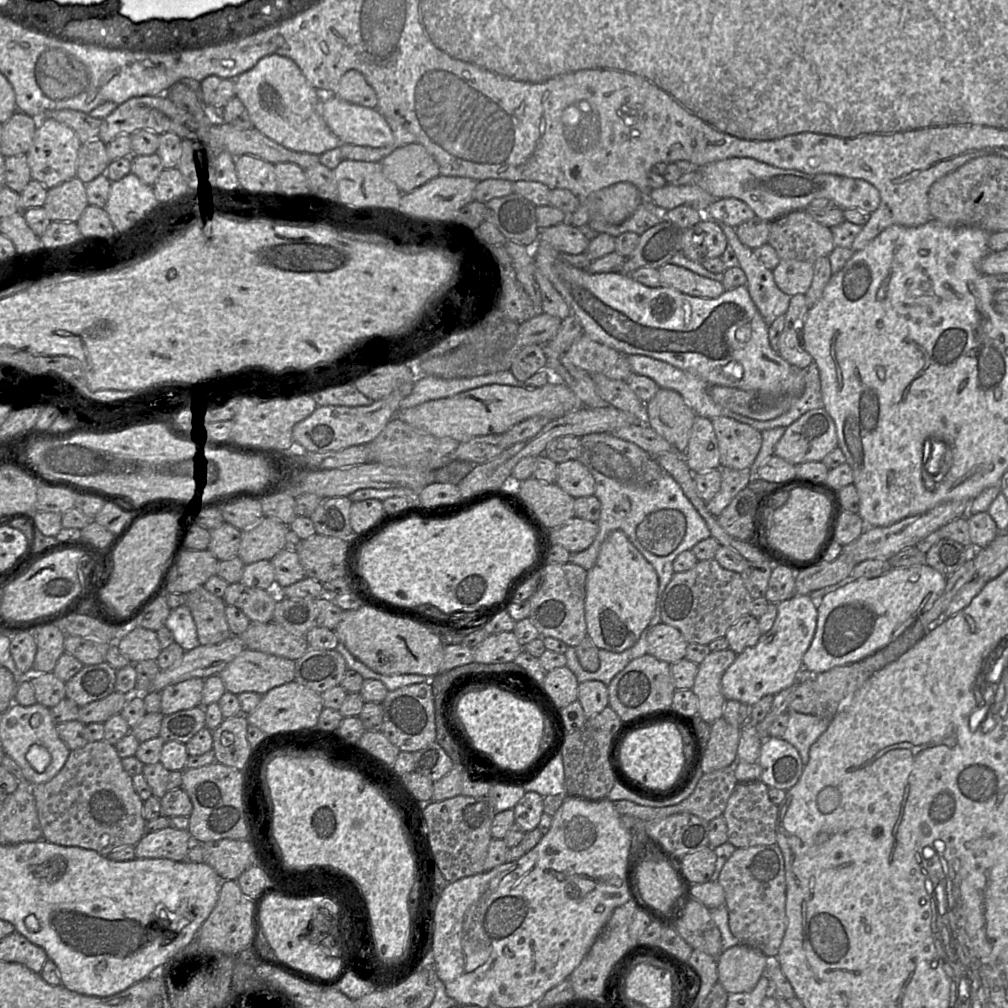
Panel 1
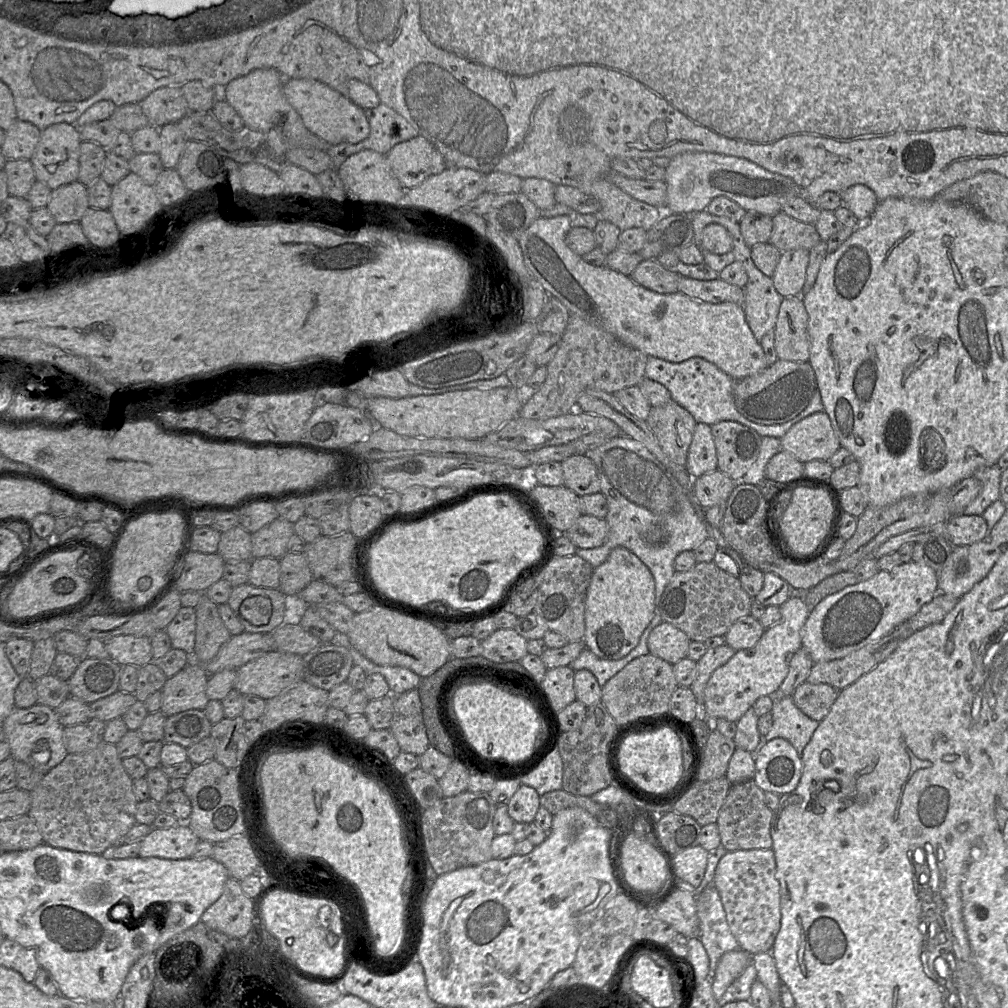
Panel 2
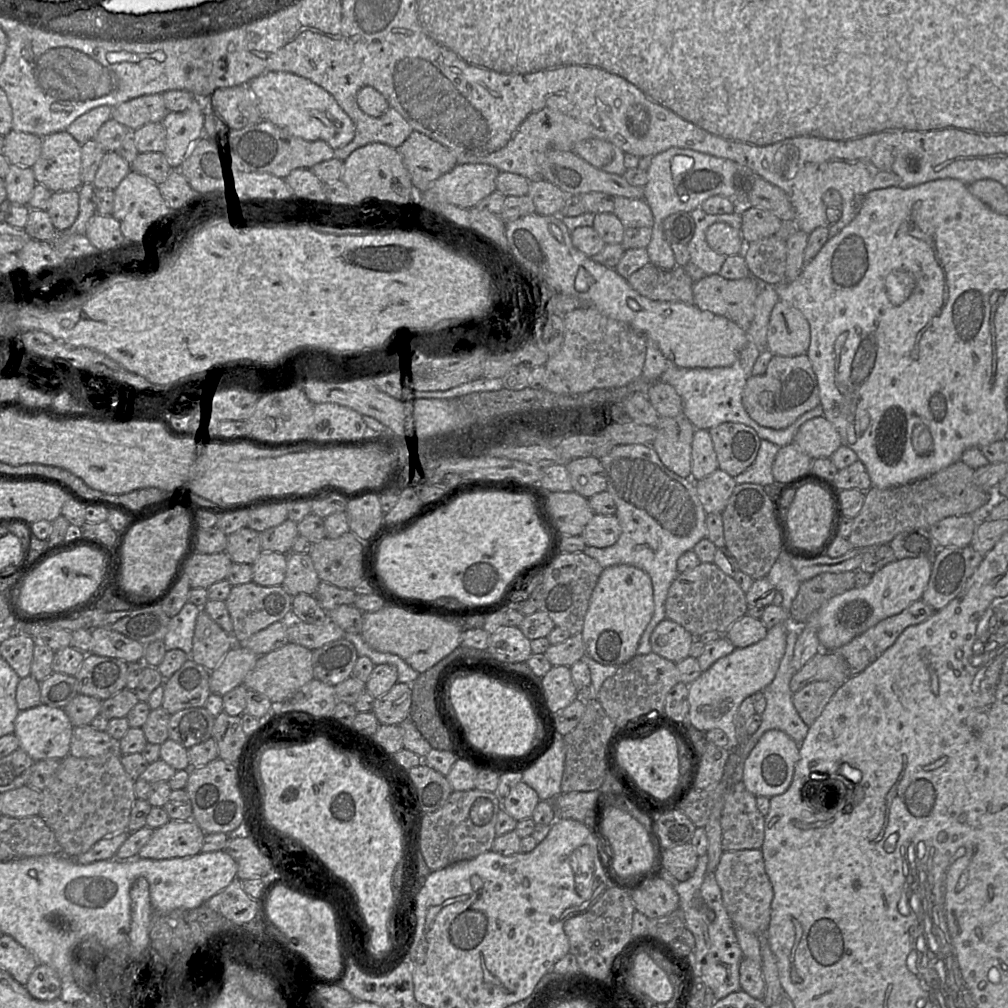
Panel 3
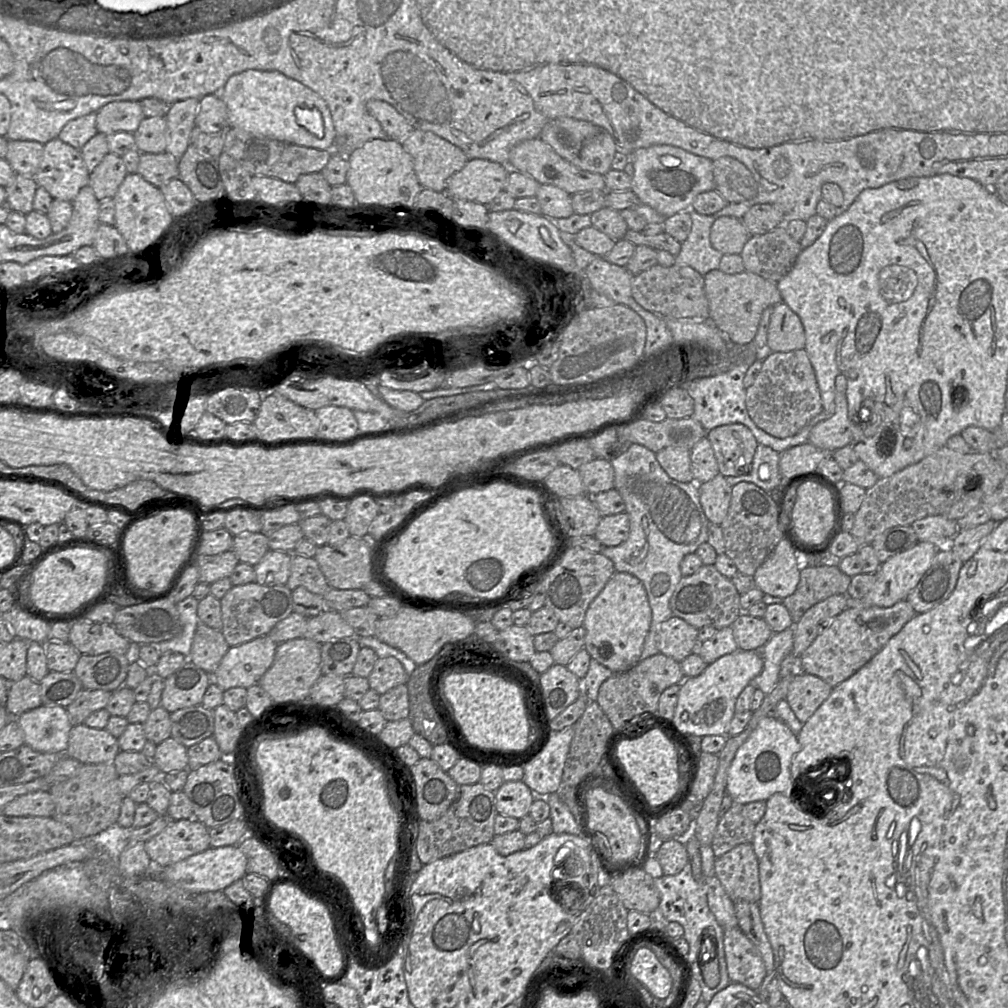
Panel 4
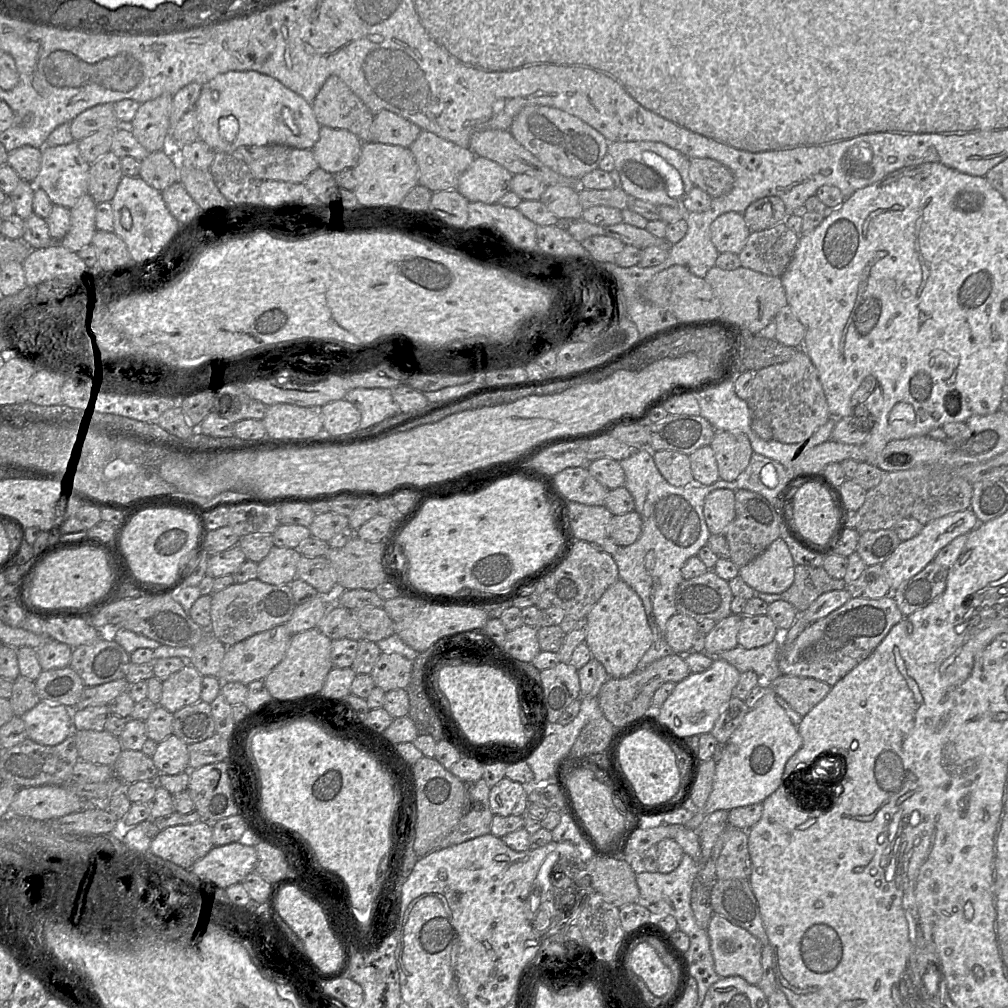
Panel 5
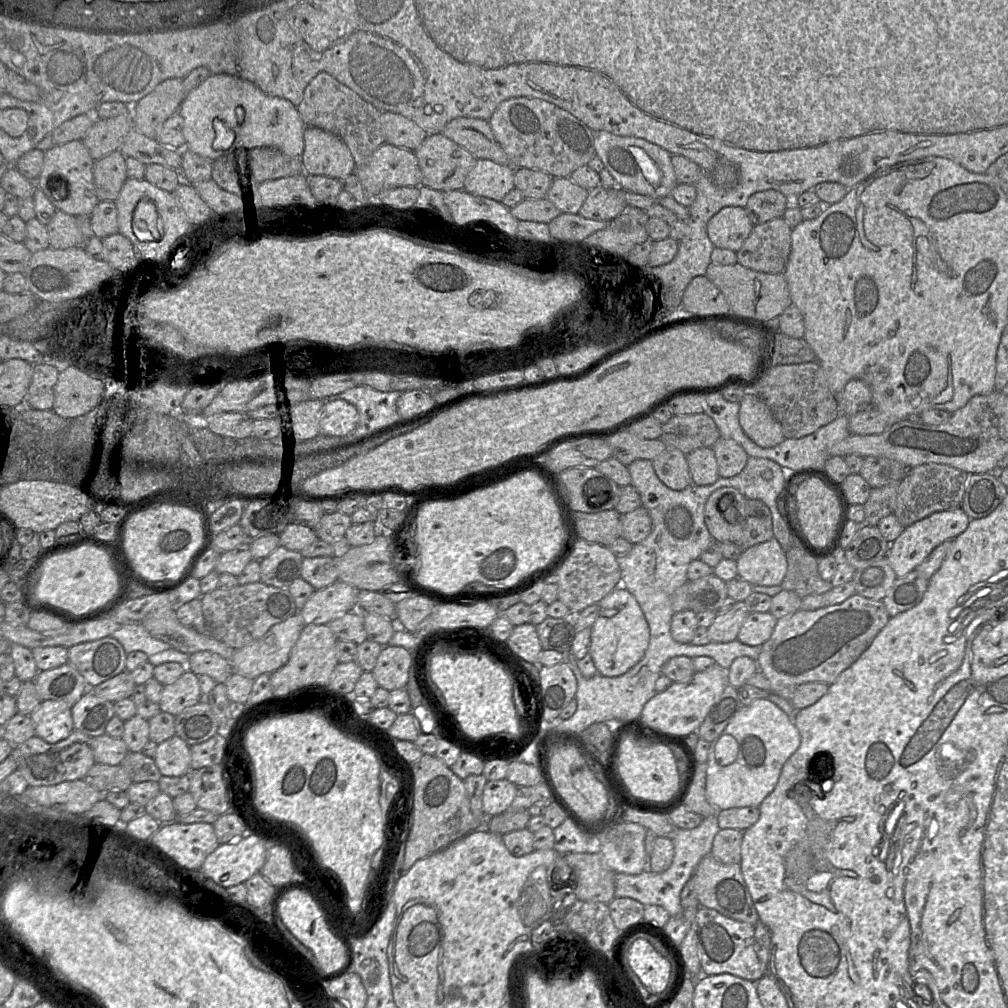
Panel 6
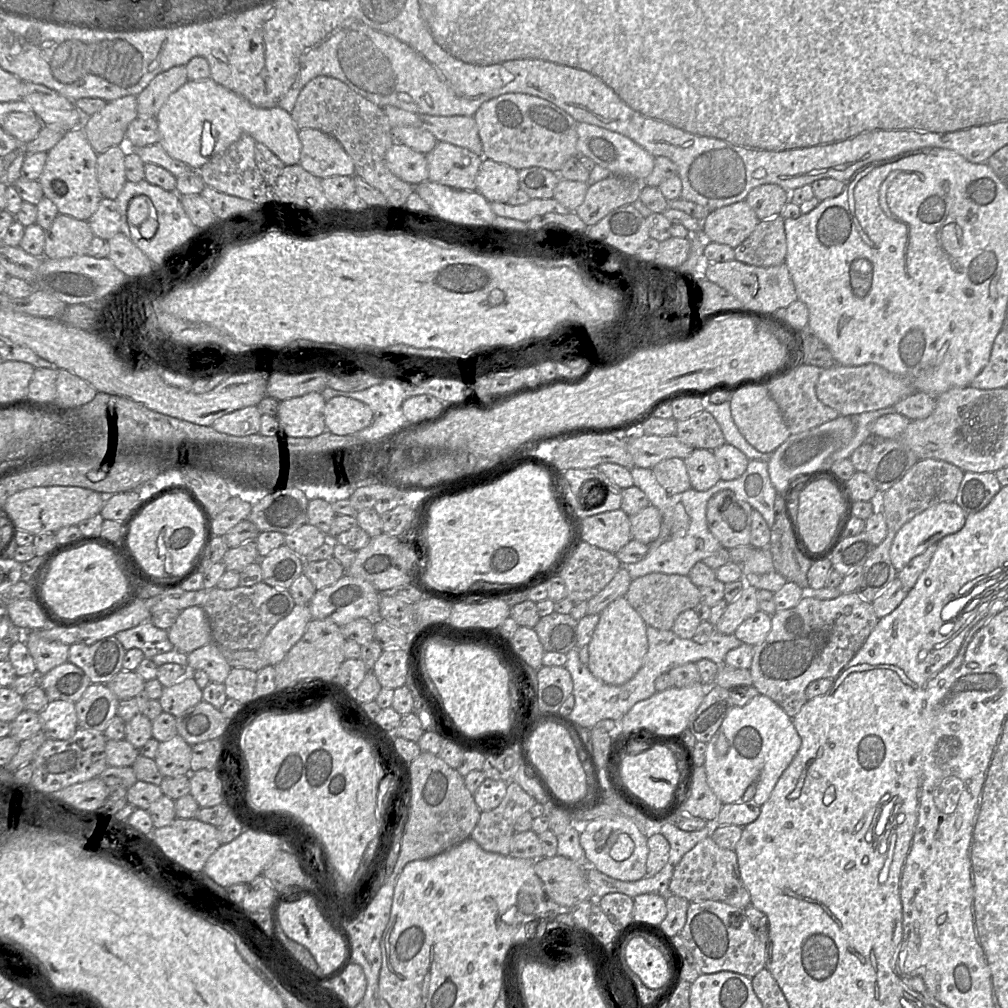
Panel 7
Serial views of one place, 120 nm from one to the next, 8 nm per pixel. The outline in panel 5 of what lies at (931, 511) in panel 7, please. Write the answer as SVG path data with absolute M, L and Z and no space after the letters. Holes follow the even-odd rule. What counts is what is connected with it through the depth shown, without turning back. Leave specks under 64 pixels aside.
M969 508L962 511L936 518L925 524L919 534L908 540L902 541L891 556L882 563L889 585L892 591L903 582L909 580L929 563L937 553L958 536L969 534L979 524L975 513Z

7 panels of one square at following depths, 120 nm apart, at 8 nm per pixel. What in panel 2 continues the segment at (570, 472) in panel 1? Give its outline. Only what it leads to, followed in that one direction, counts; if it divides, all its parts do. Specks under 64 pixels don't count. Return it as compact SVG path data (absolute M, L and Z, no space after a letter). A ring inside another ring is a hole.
M572 455L561 462L564 486L579 497L601 491L594 462L586 455Z

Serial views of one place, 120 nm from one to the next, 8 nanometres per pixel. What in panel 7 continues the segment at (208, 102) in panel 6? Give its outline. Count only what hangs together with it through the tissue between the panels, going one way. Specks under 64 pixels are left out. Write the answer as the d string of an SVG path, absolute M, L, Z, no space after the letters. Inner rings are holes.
M210 77L188 81L172 93L156 115L159 144L174 159L198 171L215 155L223 152L243 134L264 144L286 166L299 164L299 129L291 113L281 108L262 109L214 82Z

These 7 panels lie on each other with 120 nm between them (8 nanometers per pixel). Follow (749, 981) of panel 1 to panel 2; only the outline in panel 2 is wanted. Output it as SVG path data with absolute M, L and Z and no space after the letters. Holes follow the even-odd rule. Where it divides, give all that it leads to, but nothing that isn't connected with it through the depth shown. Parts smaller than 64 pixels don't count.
M742 949L724 953L712 973L712 990L716 1000L719 1000L727 988L752 964L752 956Z

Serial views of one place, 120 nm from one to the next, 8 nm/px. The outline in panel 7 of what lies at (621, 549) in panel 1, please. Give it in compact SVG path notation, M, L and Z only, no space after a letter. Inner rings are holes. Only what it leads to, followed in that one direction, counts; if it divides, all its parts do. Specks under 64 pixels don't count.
M625 596L618 597L599 614L599 622L588 644L587 666L591 673L604 683L621 685L640 669L647 650L647 624Z

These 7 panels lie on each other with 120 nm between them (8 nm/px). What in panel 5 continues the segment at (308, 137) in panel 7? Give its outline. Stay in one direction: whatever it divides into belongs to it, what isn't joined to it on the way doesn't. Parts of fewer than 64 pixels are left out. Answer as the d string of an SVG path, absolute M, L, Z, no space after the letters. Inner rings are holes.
M321 126L319 139L311 149L319 168L336 174L358 162L363 142L347 130Z

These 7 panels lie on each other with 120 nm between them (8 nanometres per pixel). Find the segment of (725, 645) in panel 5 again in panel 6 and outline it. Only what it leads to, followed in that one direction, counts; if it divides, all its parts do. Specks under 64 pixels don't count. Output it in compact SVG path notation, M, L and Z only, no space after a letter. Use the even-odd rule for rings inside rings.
M738 601L725 614L717 614L707 628L710 642L726 643L737 639L738 632L749 613L745 601Z

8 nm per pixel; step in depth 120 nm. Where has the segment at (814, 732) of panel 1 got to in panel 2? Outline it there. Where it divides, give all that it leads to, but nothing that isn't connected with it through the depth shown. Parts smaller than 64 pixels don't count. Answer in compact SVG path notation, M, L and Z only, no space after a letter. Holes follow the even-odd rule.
M792 696L773 697L771 715L772 727L765 736L761 736L757 750L774 738L784 738L801 757L819 722L805 715L795 705Z

